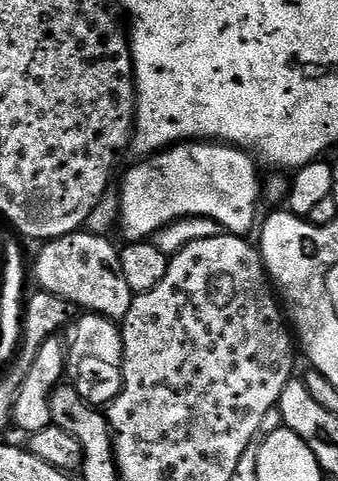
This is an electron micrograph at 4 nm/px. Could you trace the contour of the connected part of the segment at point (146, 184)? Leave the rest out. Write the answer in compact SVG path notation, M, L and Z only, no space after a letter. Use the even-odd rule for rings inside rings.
M186 142L166 148L139 163L126 174L119 191L119 232L121 228L126 241L148 241L168 224L178 222L208 222L234 236L245 238L250 235L248 232L257 220L257 199L260 201L263 196L263 180L257 177L258 161L244 148L224 142ZM197 188L201 188L201 208L197 208Z

